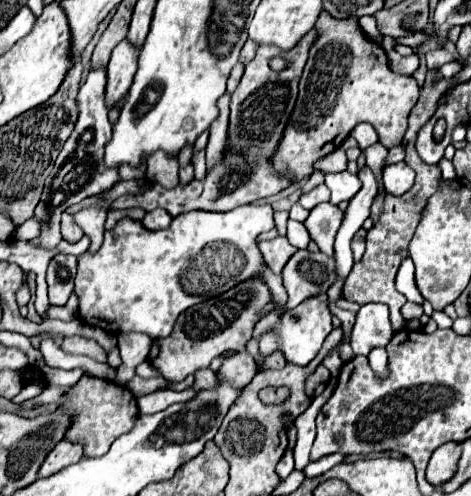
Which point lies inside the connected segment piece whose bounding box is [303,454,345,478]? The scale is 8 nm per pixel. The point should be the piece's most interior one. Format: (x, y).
(313, 469)

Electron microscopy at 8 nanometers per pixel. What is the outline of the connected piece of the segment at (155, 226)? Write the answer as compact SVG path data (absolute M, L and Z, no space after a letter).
M157 208L157 210L147 212L141 222L143 222L145 228L149 228L149 230L163 230L163 228L167 228L167 226L171 224L171 216L169 216L165 210Z

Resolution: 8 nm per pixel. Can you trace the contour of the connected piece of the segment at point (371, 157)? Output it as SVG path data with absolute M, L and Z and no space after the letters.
M377 142L368 147L364 152L366 155L366 165L368 165L373 170L373 173L377 178L377 182L379 182L379 192L376 196L378 197L379 195L384 193L381 173L383 168L382 165L384 164L388 149L385 148L380 142Z

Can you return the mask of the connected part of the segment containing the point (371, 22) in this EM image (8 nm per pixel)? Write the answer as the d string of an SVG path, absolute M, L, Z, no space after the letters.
M361 16L359 18L359 26L367 36L379 36L379 30L375 26L375 18L373 16Z

